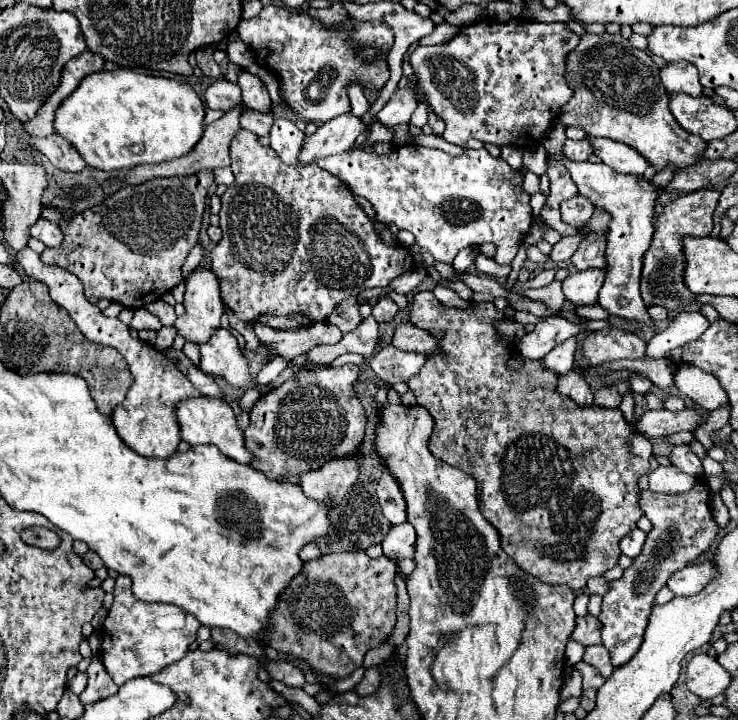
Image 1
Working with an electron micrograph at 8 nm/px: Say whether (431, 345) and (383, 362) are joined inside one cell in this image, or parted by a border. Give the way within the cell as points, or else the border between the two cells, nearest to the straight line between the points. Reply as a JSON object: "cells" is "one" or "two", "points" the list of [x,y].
{"cells":"two","points":[[391,344],[395,348],[399,348],[399,350],[424,354],[426,357]]}

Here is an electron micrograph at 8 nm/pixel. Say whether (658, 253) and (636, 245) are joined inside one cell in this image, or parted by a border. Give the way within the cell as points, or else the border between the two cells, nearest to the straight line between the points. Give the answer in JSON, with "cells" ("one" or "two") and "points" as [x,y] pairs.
{"cells":"two","points":[[648,306],[641,298],[640,279],[643,256],[650,248],[656,229]]}

